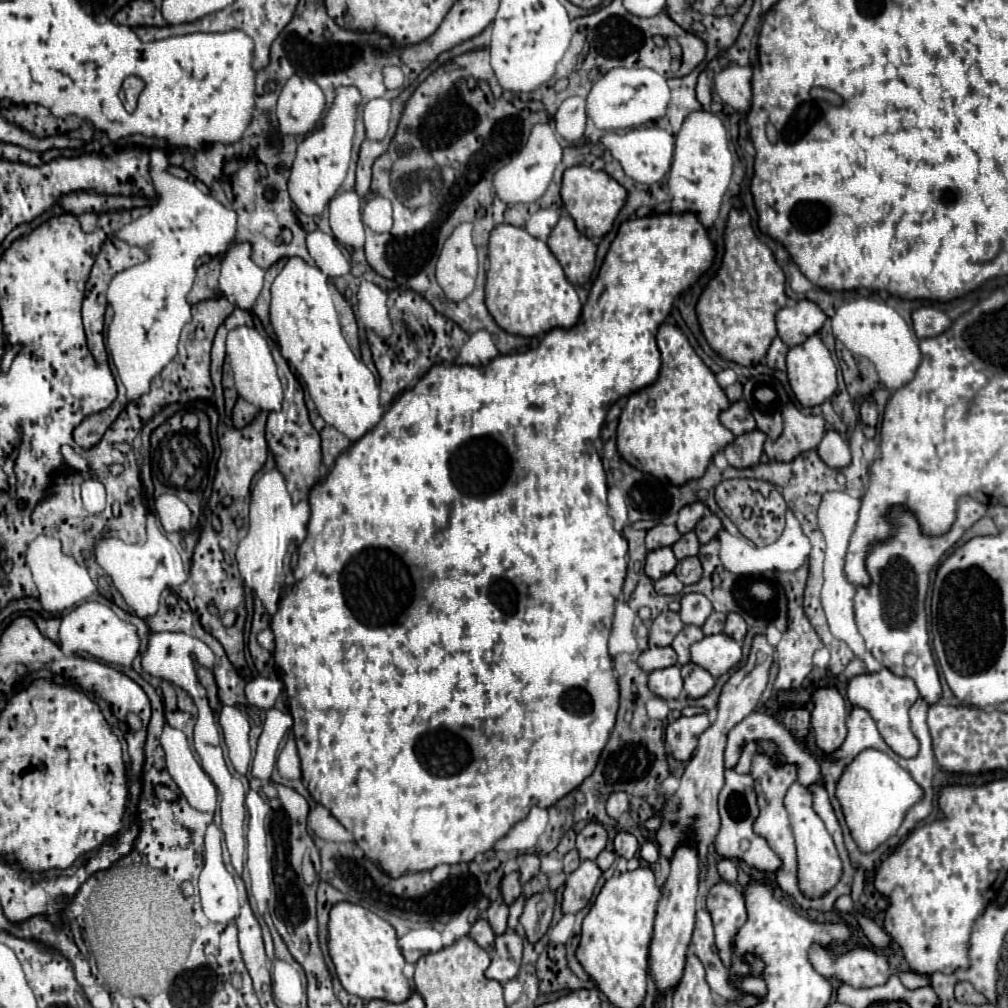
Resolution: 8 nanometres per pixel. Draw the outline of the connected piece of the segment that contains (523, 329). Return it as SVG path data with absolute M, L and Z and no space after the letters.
M500 224L490 234L488 258L486 306L502 330L532 338L552 328L572 328L578 322L580 298L546 242L530 236L524 228Z

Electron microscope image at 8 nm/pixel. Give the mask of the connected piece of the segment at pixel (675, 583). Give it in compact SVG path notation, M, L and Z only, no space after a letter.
M668 574L668 576L660 578L660 580L656 580L654 588L658 590L658 594L680 594L684 584L676 578L676 574Z

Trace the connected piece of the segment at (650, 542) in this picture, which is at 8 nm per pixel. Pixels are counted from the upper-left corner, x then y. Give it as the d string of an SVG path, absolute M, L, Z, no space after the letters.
M658 524L652 530L648 530L648 534L646 534L646 548L648 550L656 550L656 548L672 546L674 542L678 542L678 538L682 538L682 534L678 534L676 526Z

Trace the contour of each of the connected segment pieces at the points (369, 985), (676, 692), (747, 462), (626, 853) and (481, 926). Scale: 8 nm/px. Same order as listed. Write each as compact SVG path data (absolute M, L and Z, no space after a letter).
M338 902L330 910L328 922L328 952L336 966L336 976L340 978L346 992L362 1000L386 1000L386 1002L404 1002L412 994L412 986L404 976L404 956L398 946L396 930L376 916L374 912L350 904Z
M670 666L670 668L650 672L648 686L656 696L660 696L664 700L676 700L682 692L680 666Z
M752 430L752 432L746 432L746 434L738 436L736 444L740 446L742 452L740 452L740 456L736 456L734 468L756 466L760 462L762 450L764 450L764 440L766 440L766 434L760 432L760 430Z
M618 832L616 838L614 838L614 850L616 850L618 856L630 860L638 852L638 840L636 840L636 836L630 834L630 832Z
M478 918L476 924L474 924L472 930L470 930L470 938L472 938L478 946L482 946L488 954L494 952L494 938L496 938L496 934L490 930L488 920Z

